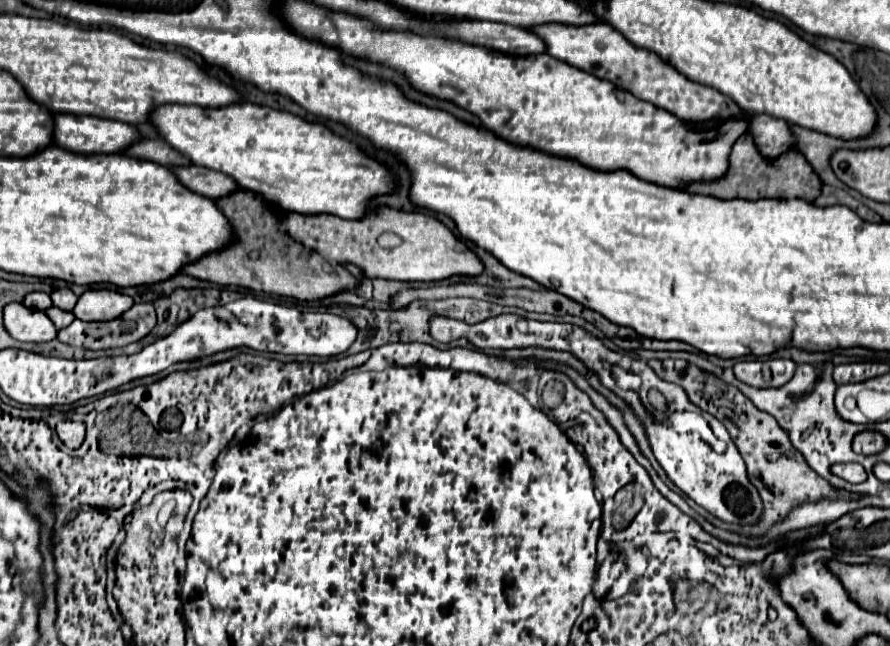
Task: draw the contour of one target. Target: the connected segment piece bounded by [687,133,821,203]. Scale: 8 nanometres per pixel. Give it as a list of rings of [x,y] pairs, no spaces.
[[[745,133],[739,137],[739,141],[735,141],[729,161],[731,161],[731,169],[723,179],[709,181],[709,183],[693,183],[687,187],[687,191],[699,193],[699,195],[713,195],[717,199],[757,201],[757,199],[767,199],[767,197],[773,197],[773,199],[797,197],[809,203],[813,203],[821,193],[821,181],[813,173],[807,177],[807,171],[811,171],[811,167],[799,151],[785,153],[783,157],[779,157],[779,161],[775,161],[775,165],[771,165],[755,149],[751,135]]]

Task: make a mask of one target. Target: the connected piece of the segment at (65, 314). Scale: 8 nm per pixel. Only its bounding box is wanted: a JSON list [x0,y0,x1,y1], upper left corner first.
[47,307,75,329]

